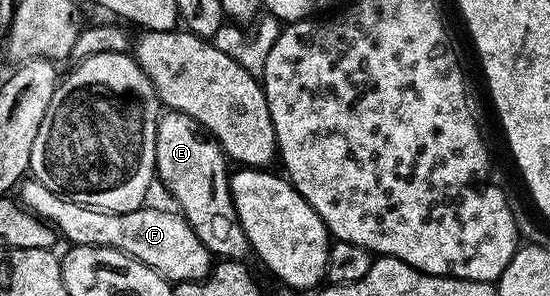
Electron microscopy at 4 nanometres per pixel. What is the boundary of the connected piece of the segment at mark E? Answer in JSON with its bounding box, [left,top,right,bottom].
[156,110,249,260]

